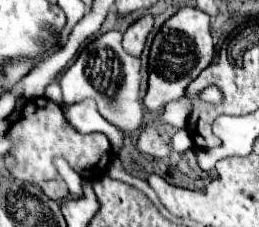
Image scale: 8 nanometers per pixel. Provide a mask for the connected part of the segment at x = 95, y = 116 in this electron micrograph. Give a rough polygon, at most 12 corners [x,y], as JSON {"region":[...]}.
{"region":[[92,99],[68,105],[68,123],[80,133],[108,135],[114,151],[124,131],[106,121]]}

